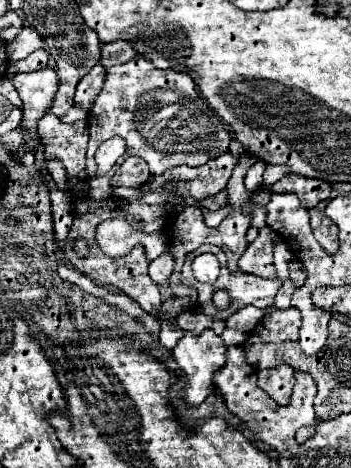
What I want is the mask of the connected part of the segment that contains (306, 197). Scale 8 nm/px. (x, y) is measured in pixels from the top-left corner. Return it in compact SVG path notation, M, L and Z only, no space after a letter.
M287 175L277 185L273 185L275 193L295 193L301 199L301 205L305 209L313 209L321 201L329 199L331 185L321 179L309 179L301 175Z

